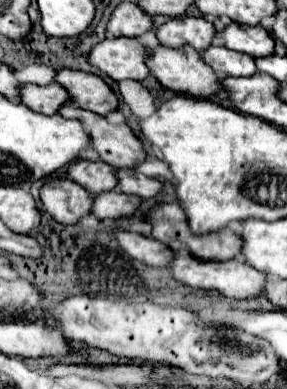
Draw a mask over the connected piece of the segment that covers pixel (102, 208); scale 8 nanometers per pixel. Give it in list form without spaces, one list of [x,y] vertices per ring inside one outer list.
[[[110,190],[94,196],[92,214],[98,220],[116,220],[116,218],[132,216],[140,208],[140,204],[142,204],[140,196],[128,196],[124,192]]]

